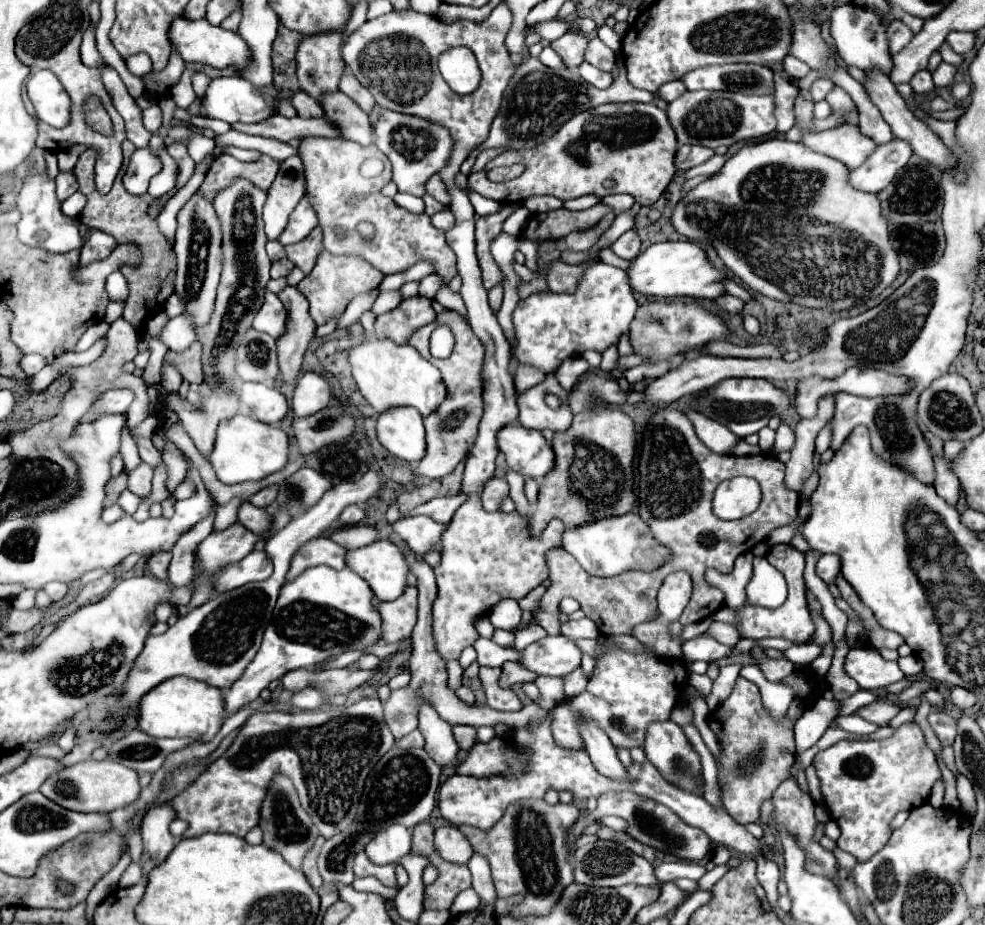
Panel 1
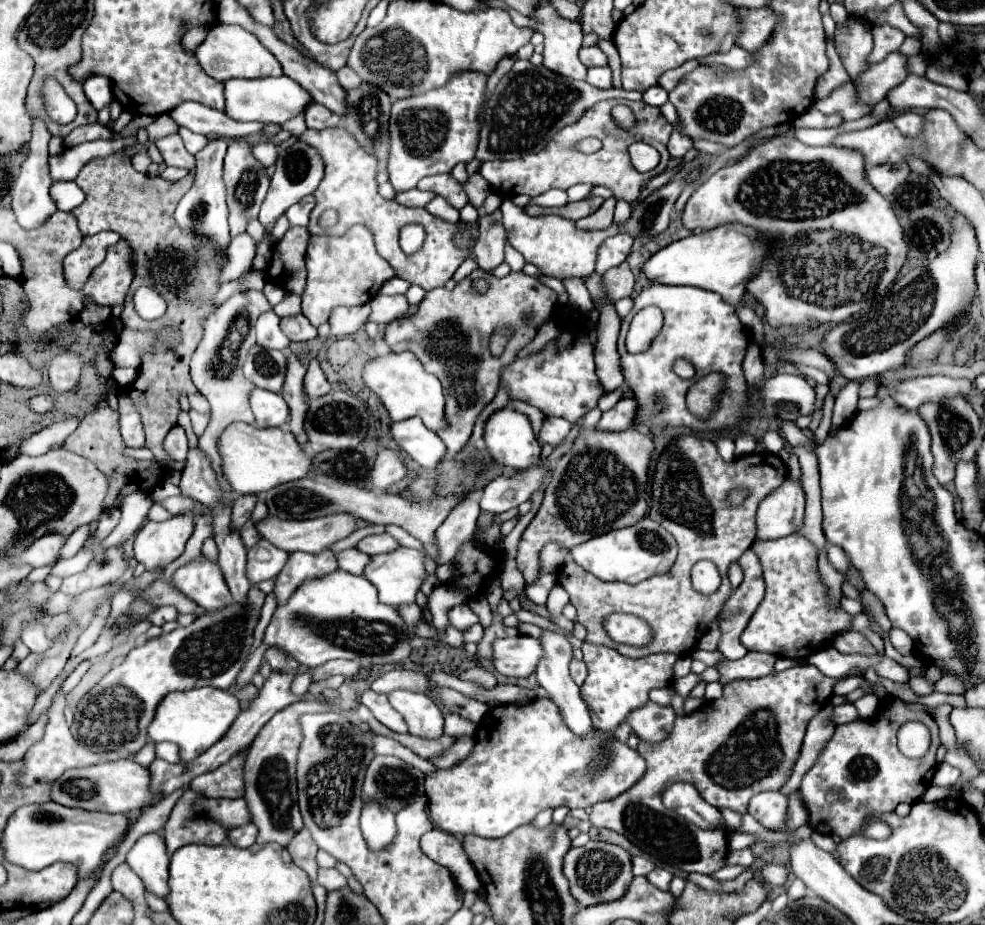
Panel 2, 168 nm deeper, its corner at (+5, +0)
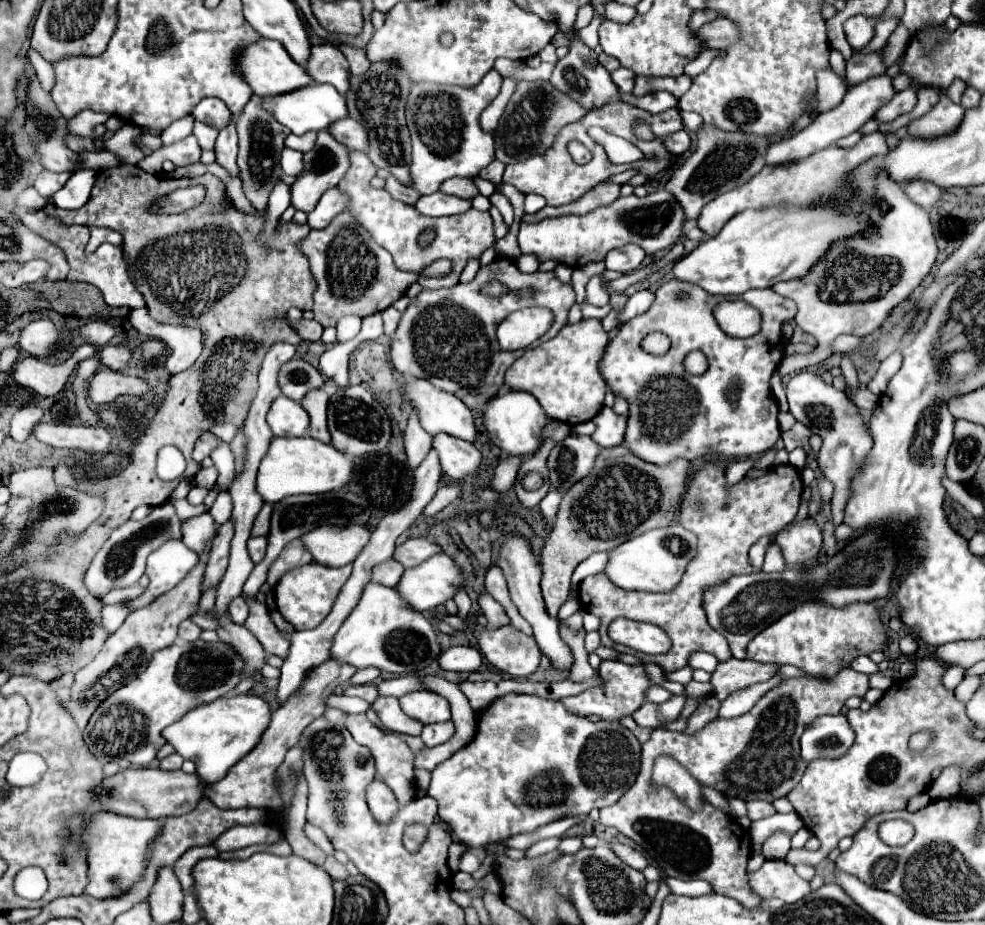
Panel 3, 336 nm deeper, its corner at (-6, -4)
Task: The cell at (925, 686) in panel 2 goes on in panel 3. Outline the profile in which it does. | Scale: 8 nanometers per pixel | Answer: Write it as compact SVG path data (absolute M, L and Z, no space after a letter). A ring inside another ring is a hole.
M949 666L949 670L947 670L945 676L943 676L945 688L949 688L949 690L957 688L959 682L963 680L963 676L965 676L965 670L967 670L967 668L963 668L963 666Z

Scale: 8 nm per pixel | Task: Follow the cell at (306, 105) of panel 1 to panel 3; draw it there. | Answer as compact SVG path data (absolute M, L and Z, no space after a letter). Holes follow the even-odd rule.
M345 118L343 122L335 122L335 126L331 126L329 132L339 142L349 146L351 150L367 152L367 148L369 148L369 144L367 144L367 130L359 122L355 122L353 118Z

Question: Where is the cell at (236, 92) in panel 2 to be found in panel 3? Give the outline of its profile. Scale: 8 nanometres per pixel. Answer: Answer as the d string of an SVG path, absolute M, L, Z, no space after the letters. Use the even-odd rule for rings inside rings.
M315 84L315 86L305 86L303 90L295 90L291 94L281 94L275 98L265 98L265 106L273 106L275 118L283 122L293 134L305 134L305 132L321 132L327 130L333 122L343 120L349 116L345 96L339 94L331 84ZM275 104L275 106L273 106Z

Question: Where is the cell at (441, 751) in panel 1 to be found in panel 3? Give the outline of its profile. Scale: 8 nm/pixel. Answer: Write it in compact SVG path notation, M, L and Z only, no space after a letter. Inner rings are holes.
M419 690L419 692L409 692L409 694L401 696L399 702L407 716L417 718L423 724L451 720L449 702L441 694L435 694L429 690Z

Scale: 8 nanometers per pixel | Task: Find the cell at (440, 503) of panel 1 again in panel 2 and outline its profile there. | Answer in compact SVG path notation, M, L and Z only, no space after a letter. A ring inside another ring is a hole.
M308 474L300 480L286 482L282 486L274 486L266 492L266 506L272 516L278 518L294 518L294 520L308 520L318 516L328 516L336 512L350 512L356 518L362 518L370 524L396 524L404 528L408 534L418 538L428 554L436 560L436 548L434 548L434 530L446 520L446 516L464 502L462 496L434 496L426 502L412 502L408 498L402 498L398 494L376 494L372 490L358 488L356 484L344 484L336 478L324 476L324 474Z

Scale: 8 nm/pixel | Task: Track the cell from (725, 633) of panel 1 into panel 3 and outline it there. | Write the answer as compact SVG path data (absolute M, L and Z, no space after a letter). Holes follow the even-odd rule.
M731 658L727 662L719 662L715 672L711 674L713 696L717 696L719 700L725 700L729 694L737 690L743 690L747 686L773 678L775 670L777 670L775 664L751 662L747 658L745 660Z

